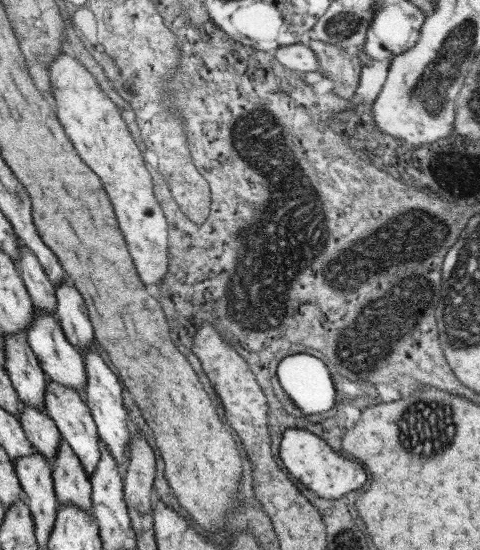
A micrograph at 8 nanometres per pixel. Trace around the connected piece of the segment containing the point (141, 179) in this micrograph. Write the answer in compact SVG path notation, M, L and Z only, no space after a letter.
M65 52L55 57L49 67L49 77L57 117L73 141L79 157L103 181L141 281L147 285L157 285L169 267L168 221L154 197L153 182L144 156L121 116L121 109L99 89L95 77Z

